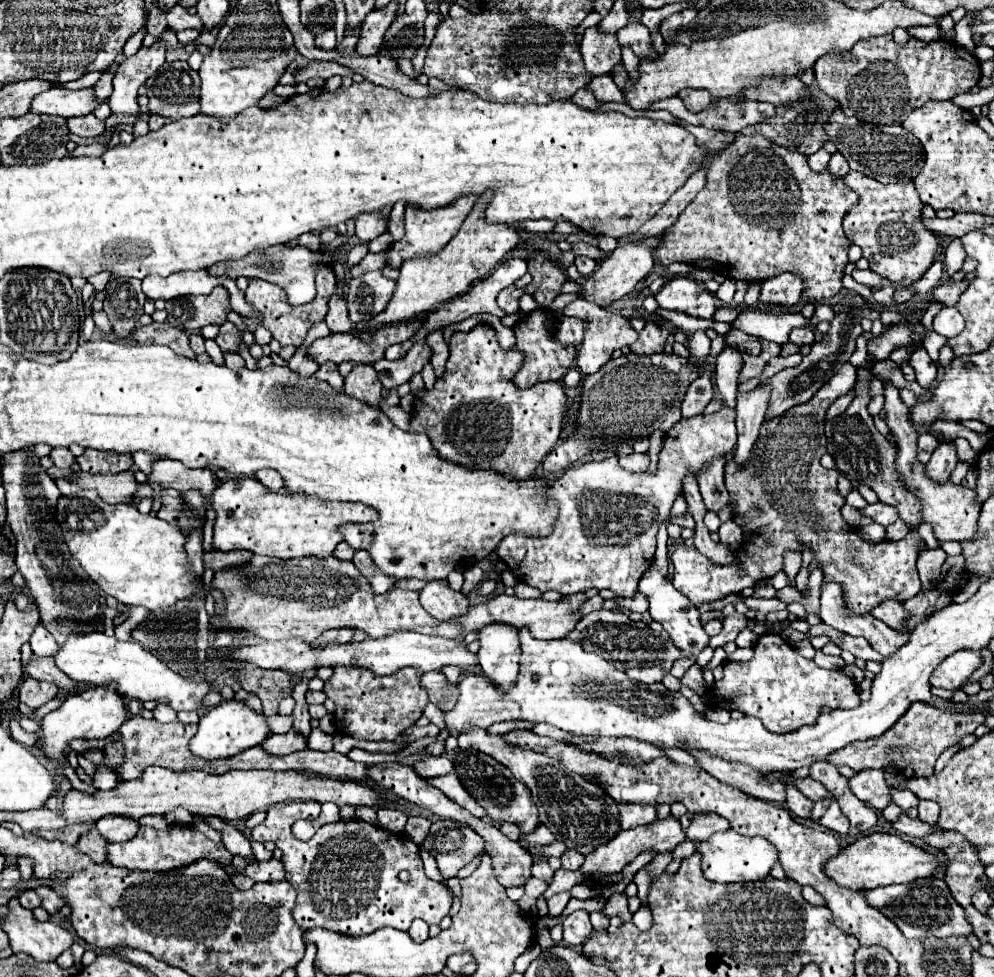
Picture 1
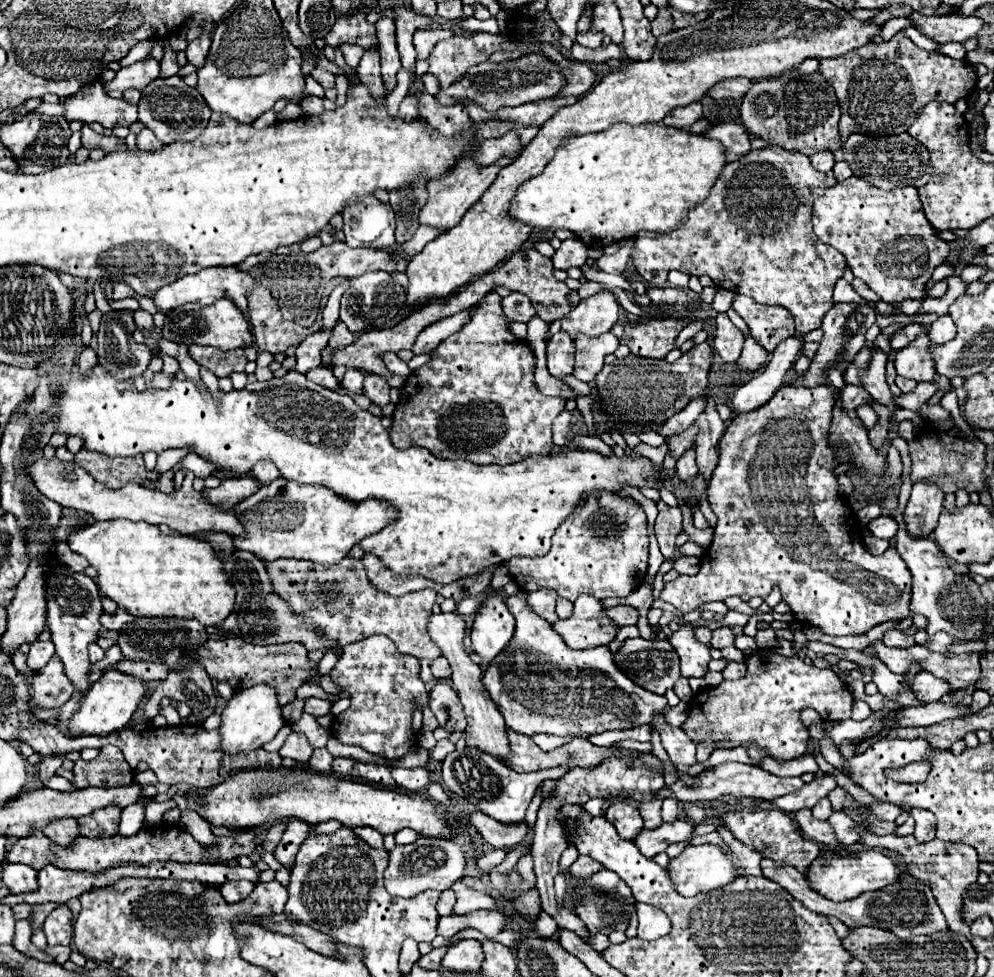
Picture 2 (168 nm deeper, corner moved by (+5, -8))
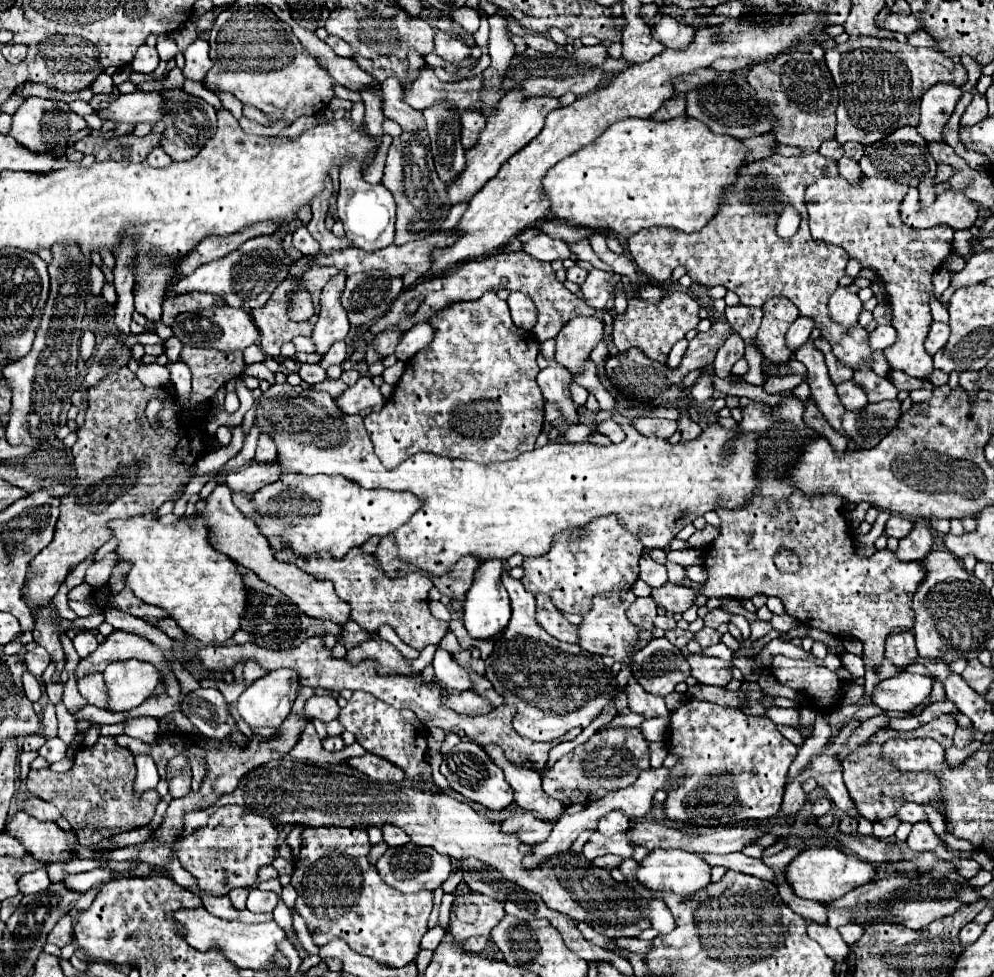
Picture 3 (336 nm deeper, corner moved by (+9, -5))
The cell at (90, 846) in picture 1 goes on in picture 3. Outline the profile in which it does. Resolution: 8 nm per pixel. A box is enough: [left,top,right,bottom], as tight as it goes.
[23,797,61,823]

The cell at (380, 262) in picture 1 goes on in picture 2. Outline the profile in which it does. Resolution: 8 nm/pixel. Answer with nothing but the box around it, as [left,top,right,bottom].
[395,226,441,256]

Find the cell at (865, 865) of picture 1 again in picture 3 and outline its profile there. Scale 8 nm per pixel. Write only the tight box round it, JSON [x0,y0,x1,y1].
[787,847,877,903]

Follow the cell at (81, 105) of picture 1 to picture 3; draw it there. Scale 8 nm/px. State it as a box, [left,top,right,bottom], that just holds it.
[95,91,161,123]

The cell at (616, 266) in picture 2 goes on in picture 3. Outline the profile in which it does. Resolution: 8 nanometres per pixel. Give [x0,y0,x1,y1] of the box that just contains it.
[581,269,615,309]

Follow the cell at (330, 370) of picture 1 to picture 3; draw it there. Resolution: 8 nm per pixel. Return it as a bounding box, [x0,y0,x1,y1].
[299,363,327,385]

